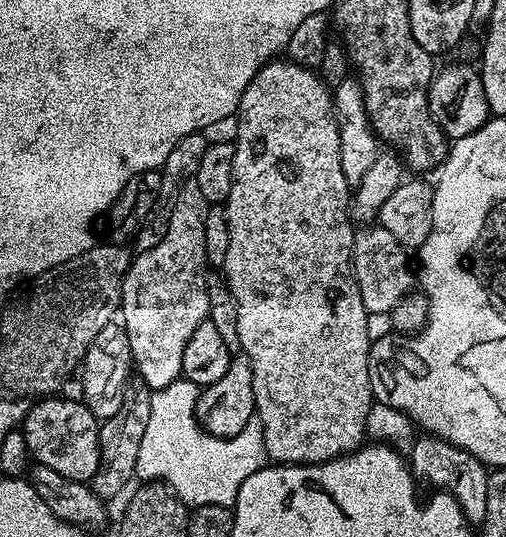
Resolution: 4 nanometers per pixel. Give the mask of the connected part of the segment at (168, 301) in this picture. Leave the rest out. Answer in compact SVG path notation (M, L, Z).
M196 180L185 183L179 190L174 204L171 206L170 223L166 227L166 235L162 235L162 243L143 250L131 262L128 273L121 284L121 301L119 316L122 318L124 330L130 339L130 351L137 374L144 376L149 390L169 389L182 377L182 353L190 343L194 331L198 331L201 323L208 320L208 286L210 266L206 247L204 246L204 221L208 217L210 203L202 195Z

